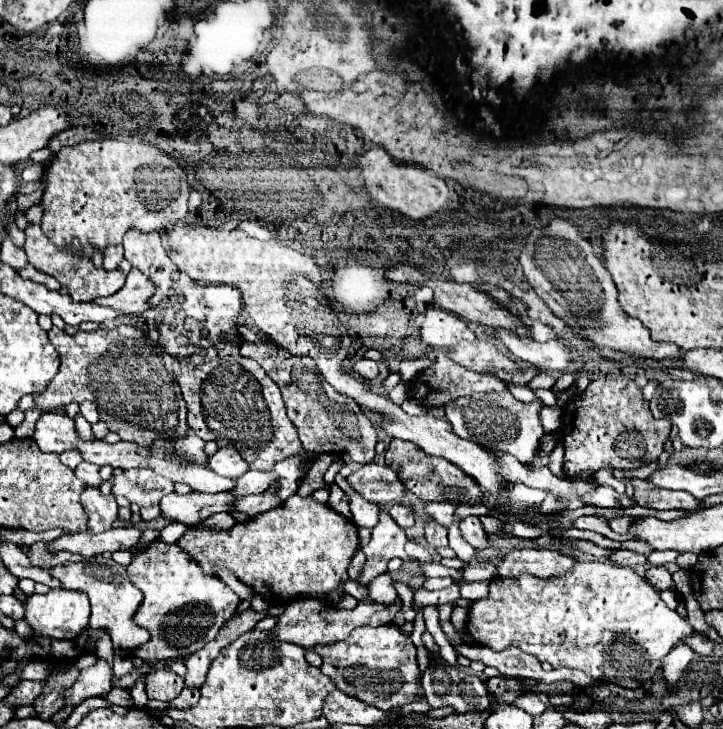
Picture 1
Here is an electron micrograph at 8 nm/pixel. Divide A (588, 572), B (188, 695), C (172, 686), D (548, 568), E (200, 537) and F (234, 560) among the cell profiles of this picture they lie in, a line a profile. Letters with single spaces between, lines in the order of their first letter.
A
B
C
D
E F

